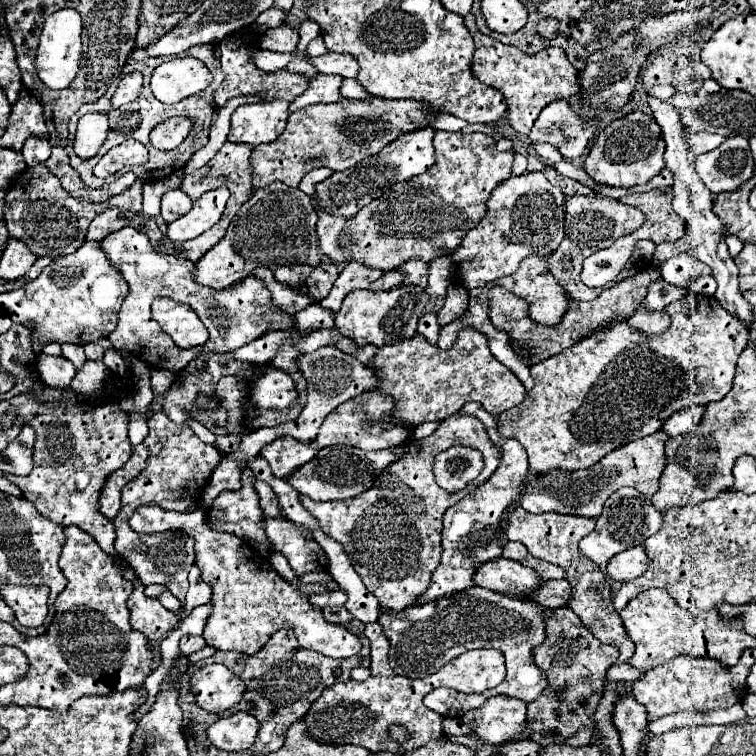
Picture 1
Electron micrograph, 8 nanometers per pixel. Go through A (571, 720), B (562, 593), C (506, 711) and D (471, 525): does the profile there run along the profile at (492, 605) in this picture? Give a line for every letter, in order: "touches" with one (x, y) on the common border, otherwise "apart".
A: touches (537, 645)
B: touches (535, 603)
C: touches (497, 695)
D: touches (444, 595)

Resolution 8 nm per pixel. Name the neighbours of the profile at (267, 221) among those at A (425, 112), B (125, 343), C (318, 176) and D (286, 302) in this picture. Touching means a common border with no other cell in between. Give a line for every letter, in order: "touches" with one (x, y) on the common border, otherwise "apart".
A: touches (276, 182)
B: touches (213, 287)
C: touches (306, 194)
D: touches (263, 267)

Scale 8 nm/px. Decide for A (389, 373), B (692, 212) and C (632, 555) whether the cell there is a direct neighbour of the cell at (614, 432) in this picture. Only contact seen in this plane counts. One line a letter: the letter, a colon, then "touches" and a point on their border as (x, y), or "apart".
A: touches (514, 406)
B: touches (730, 313)
C: apart

